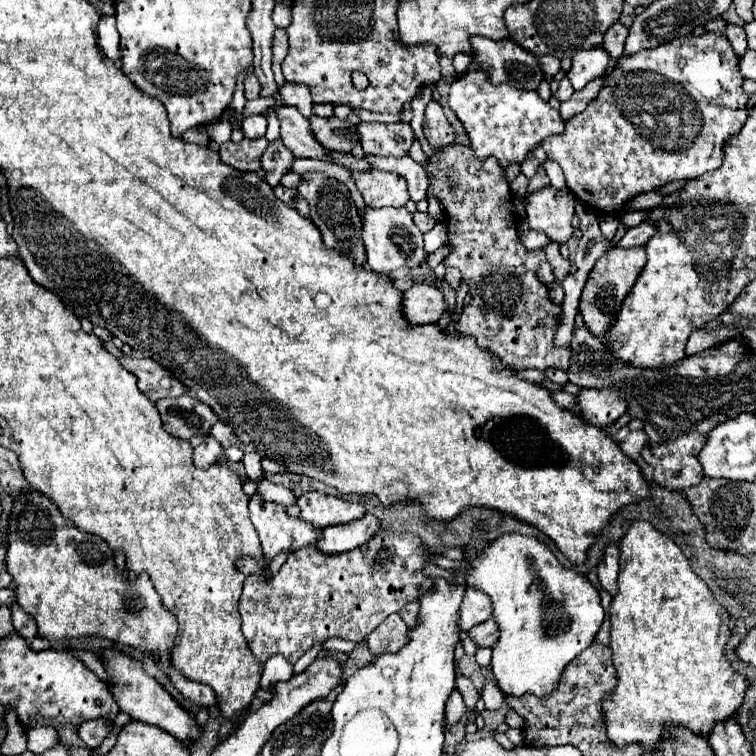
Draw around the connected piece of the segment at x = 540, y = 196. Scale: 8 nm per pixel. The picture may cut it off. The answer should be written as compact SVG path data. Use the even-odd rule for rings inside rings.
M544 188L544 190L538 190L534 194L528 196L528 204L526 204L526 218L532 226L532 230L536 232L544 232L552 242L558 242L558 244L566 244L570 240L570 236L574 234L574 228L572 228L572 216L574 216L574 196L572 192L568 190L558 190L558 188Z

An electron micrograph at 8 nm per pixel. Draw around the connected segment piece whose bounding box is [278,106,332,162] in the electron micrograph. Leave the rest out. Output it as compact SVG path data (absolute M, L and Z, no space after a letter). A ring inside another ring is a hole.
M280 106L278 118L282 124L282 142L288 150L294 152L296 158L316 158L332 162L328 150L316 140L310 122L294 106Z

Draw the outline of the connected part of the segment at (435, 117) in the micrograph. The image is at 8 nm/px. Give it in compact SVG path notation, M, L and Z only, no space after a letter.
M430 102L424 118L424 136L432 148L448 146L454 142L454 128L444 116L444 110L438 102Z

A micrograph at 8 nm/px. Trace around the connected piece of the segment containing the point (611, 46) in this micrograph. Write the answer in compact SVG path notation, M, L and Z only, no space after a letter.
M620 22L614 24L614 28L610 28L606 34L604 34L604 42L602 42L602 48L608 52L608 56L612 60L618 60L624 52L624 40L628 36L628 28L624 28Z

